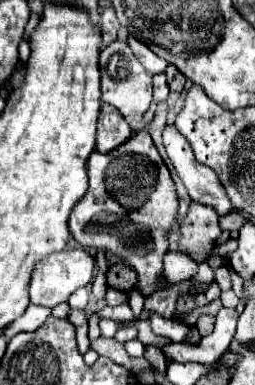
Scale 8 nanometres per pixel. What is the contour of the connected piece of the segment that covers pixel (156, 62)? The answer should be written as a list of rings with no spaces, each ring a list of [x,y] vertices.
[[[128,36],[128,44],[130,44],[132,52],[136,54],[136,58],[140,60],[140,64],[146,68],[146,72],[150,72],[154,76],[154,74],[162,74],[166,70],[168,62],[162,60],[160,56],[156,56],[144,42],[136,40],[134,36]]]

